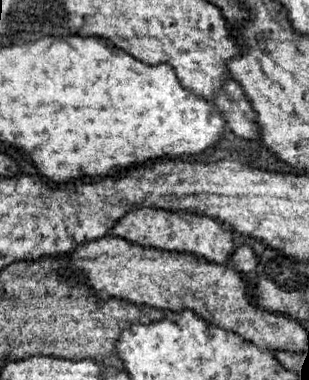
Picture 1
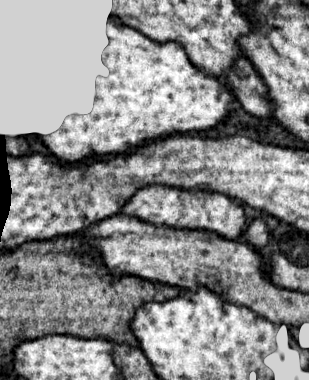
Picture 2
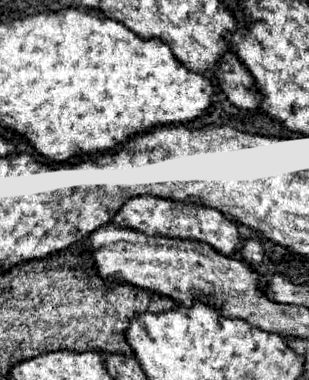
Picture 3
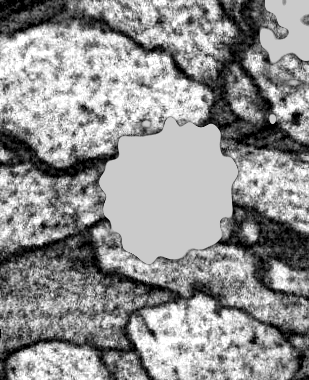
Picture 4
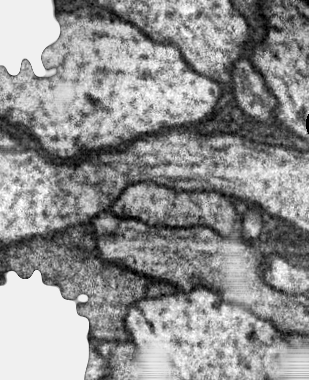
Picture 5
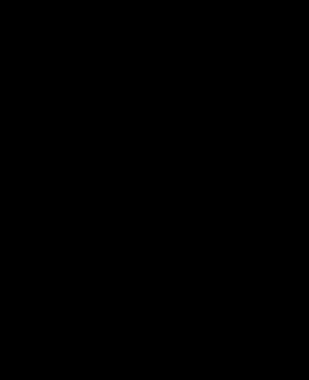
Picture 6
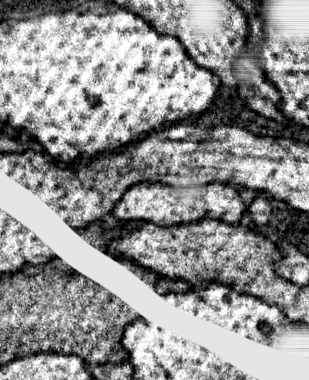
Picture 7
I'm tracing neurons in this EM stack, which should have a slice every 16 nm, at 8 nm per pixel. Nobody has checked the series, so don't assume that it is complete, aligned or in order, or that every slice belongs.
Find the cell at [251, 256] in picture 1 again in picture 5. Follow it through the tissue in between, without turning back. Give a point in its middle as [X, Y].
[251, 227]

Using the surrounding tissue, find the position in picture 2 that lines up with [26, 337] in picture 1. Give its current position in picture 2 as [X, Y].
[40, 316]

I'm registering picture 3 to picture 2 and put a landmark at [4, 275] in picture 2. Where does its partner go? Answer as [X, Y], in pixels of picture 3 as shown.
[0, 295]

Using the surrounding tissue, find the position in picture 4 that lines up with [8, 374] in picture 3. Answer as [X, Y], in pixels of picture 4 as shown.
[5, 361]

